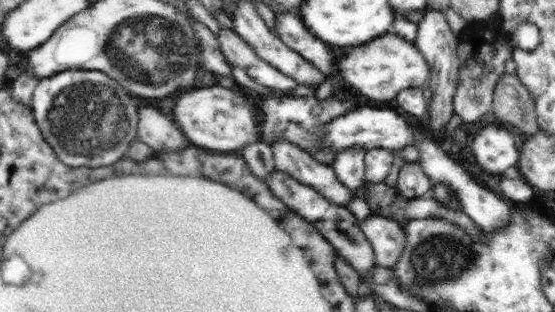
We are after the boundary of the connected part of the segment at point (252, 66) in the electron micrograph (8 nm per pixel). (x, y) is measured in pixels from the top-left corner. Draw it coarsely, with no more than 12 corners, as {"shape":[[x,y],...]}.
{"shape":[[234,30],[218,33],[220,51],[259,85],[286,95],[297,87],[263,61]]}

